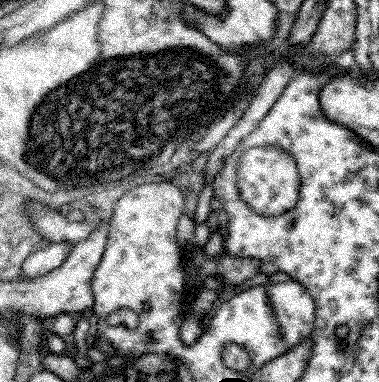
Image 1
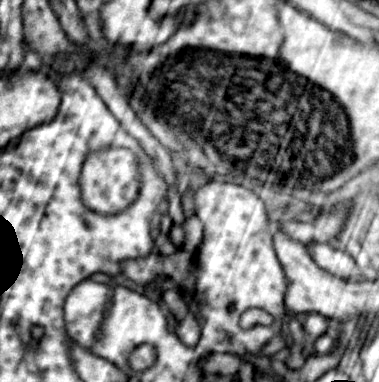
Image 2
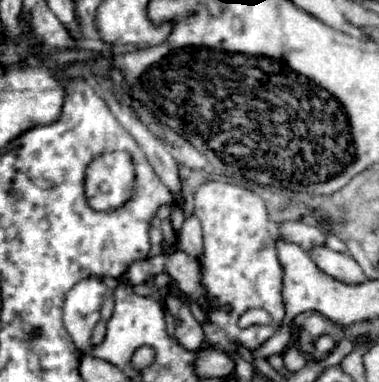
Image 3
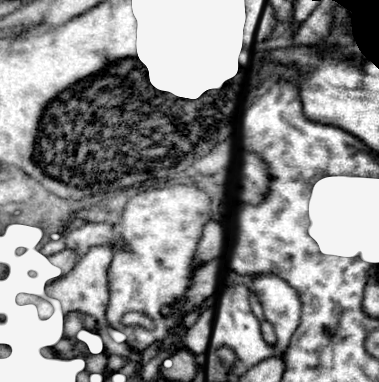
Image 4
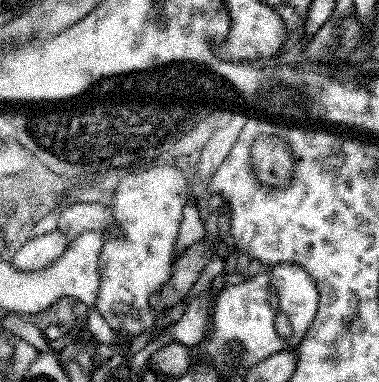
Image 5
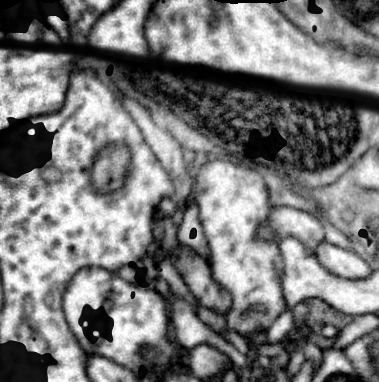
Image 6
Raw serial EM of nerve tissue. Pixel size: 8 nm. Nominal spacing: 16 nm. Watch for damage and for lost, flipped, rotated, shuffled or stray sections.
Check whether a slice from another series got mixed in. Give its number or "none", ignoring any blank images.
none

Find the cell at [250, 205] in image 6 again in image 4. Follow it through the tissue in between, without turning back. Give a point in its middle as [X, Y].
[150, 270]

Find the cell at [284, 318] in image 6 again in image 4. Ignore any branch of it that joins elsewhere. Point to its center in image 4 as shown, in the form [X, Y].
[84, 290]

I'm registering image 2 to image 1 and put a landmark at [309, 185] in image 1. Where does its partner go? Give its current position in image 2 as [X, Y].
[69, 185]

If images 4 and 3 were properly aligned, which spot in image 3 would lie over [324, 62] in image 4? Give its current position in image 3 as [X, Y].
[42, 64]

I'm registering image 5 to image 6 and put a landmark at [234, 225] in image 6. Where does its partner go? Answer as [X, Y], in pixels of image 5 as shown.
[147, 228]

